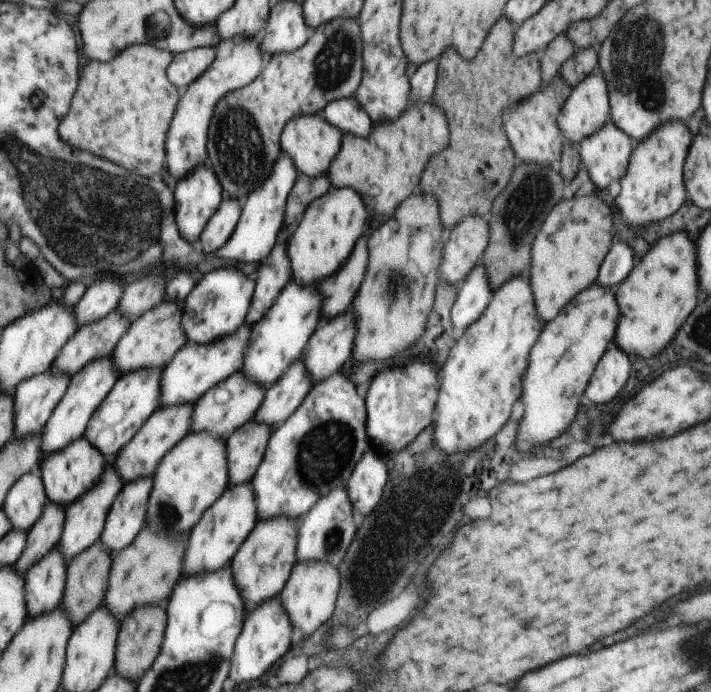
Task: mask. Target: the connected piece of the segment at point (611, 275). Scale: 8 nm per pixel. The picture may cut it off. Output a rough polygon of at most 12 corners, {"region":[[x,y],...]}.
{"region":[[615,240],[595,280],[603,288],[619,284],[633,268],[629,246]]}

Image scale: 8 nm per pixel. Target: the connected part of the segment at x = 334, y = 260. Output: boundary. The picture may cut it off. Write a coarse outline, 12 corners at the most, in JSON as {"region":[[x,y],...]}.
{"region":[[351,188],[315,198],[287,240],[295,284],[337,272],[363,236]]}

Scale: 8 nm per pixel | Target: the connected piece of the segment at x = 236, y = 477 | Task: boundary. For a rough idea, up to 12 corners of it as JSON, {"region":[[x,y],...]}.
{"region":[[247,422],[226,444],[230,484],[250,482],[274,429]]}

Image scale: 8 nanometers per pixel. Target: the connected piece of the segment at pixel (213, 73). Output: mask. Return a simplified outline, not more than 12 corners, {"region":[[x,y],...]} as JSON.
{"region":[[235,36],[184,88],[167,130],[175,180],[207,160],[217,100],[262,72],[259,44]]}

